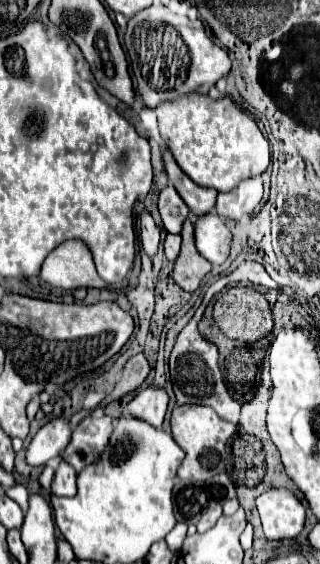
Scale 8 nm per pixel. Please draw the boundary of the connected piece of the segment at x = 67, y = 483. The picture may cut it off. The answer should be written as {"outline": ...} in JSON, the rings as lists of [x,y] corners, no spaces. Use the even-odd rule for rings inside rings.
{"outline":[[[60,463],[60,467],[56,469],[50,493],[56,497],[74,497],[76,495],[76,471],[72,471],[72,467],[68,467],[68,463]]]}

